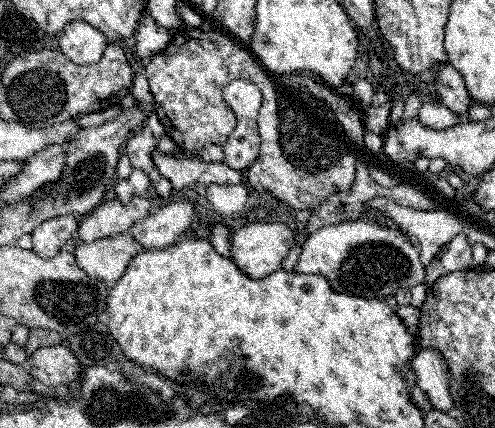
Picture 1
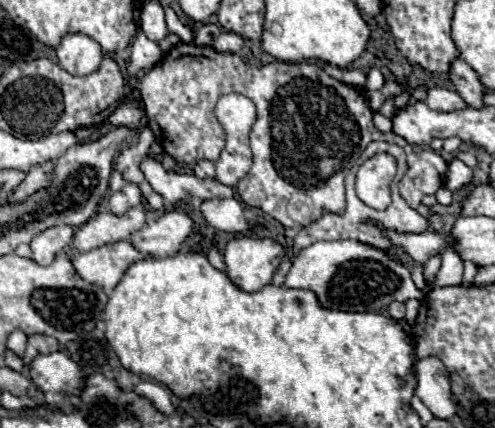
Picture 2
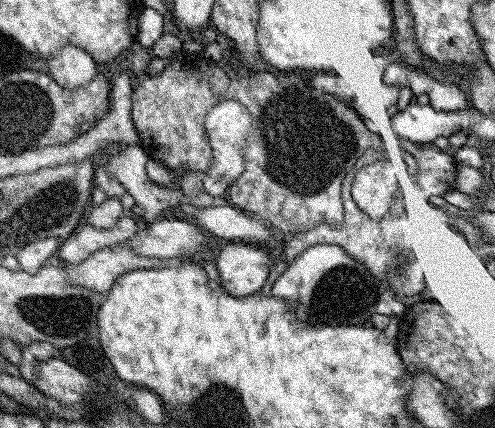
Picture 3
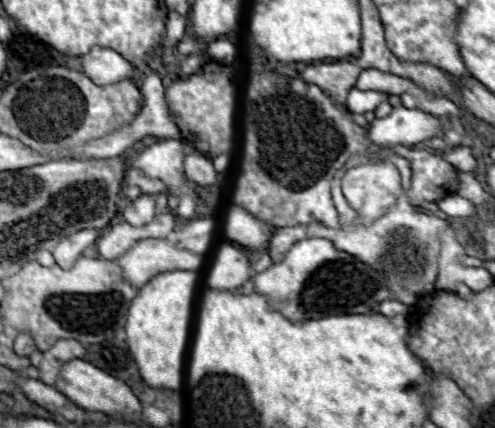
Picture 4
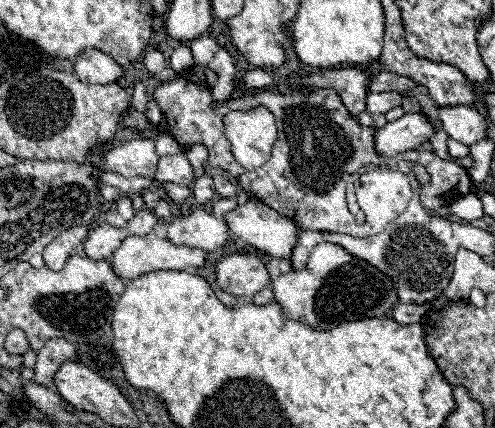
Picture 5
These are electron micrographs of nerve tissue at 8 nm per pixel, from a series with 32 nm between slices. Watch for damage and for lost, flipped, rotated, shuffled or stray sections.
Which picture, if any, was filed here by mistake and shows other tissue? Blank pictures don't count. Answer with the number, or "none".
none

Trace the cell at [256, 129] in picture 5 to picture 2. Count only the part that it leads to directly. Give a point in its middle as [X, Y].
[237, 114]

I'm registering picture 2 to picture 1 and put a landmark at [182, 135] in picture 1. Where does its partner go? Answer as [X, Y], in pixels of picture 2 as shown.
[174, 148]

